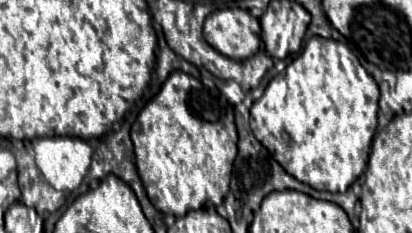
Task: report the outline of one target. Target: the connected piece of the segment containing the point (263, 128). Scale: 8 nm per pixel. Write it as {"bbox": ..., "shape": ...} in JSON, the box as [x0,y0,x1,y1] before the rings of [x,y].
{"bbox":[251,37,379,193],"shape":[[[313,37],[287,65],[287,69],[267,85],[263,97],[253,103],[251,131],[257,141],[279,161],[279,165],[295,179],[319,191],[345,193],[365,171],[373,133],[377,131],[379,95],[375,79],[361,67],[347,43]]]}

